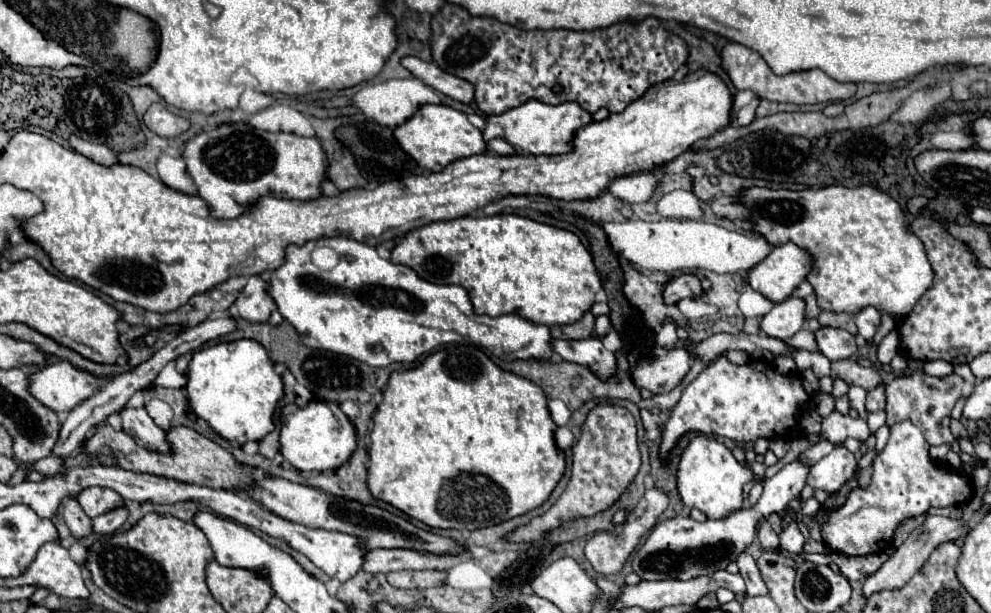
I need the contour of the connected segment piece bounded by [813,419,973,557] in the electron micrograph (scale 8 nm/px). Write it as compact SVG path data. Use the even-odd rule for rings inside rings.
M909 419L891 427L891 437L881 453L871 461L873 475L867 487L855 487L839 509L821 507L813 517L821 523L821 535L827 547L841 555L869 555L889 549L895 529L909 517L925 513L929 507L961 505L973 495L967 475L941 469L929 457L929 443L921 429Z

